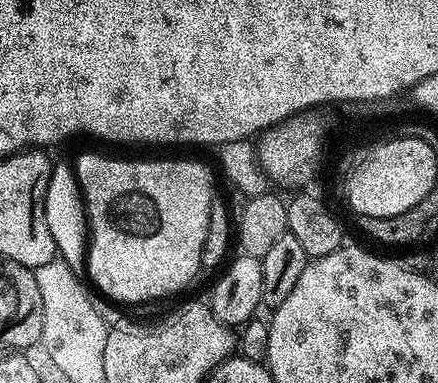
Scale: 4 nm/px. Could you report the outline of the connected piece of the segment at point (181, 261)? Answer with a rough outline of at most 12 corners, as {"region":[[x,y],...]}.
{"region":[[198,160],[73,165],[88,279],[122,304],[202,268]]}

